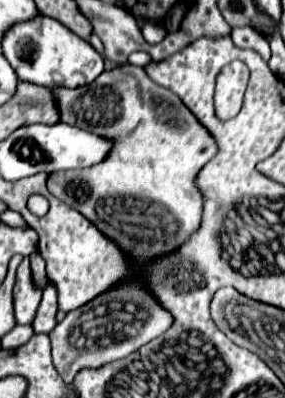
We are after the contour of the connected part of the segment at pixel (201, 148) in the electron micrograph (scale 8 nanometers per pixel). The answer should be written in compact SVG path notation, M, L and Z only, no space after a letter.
M125 63L111 71L103 71L95 83L77 89L51 89L55 91L55 103L59 103L59 121L67 125L81 127L95 135L111 139L113 147L103 163L75 169L75 171L55 171L49 175L49 191L69 207L83 213L99 231L113 239L133 261L149 261L161 253L169 253L179 247L201 221L203 197L195 187L195 177L203 163L213 159L217 153L213 137L199 125L193 113L181 103L181 99L153 83L151 79L139 79L137 67Z

